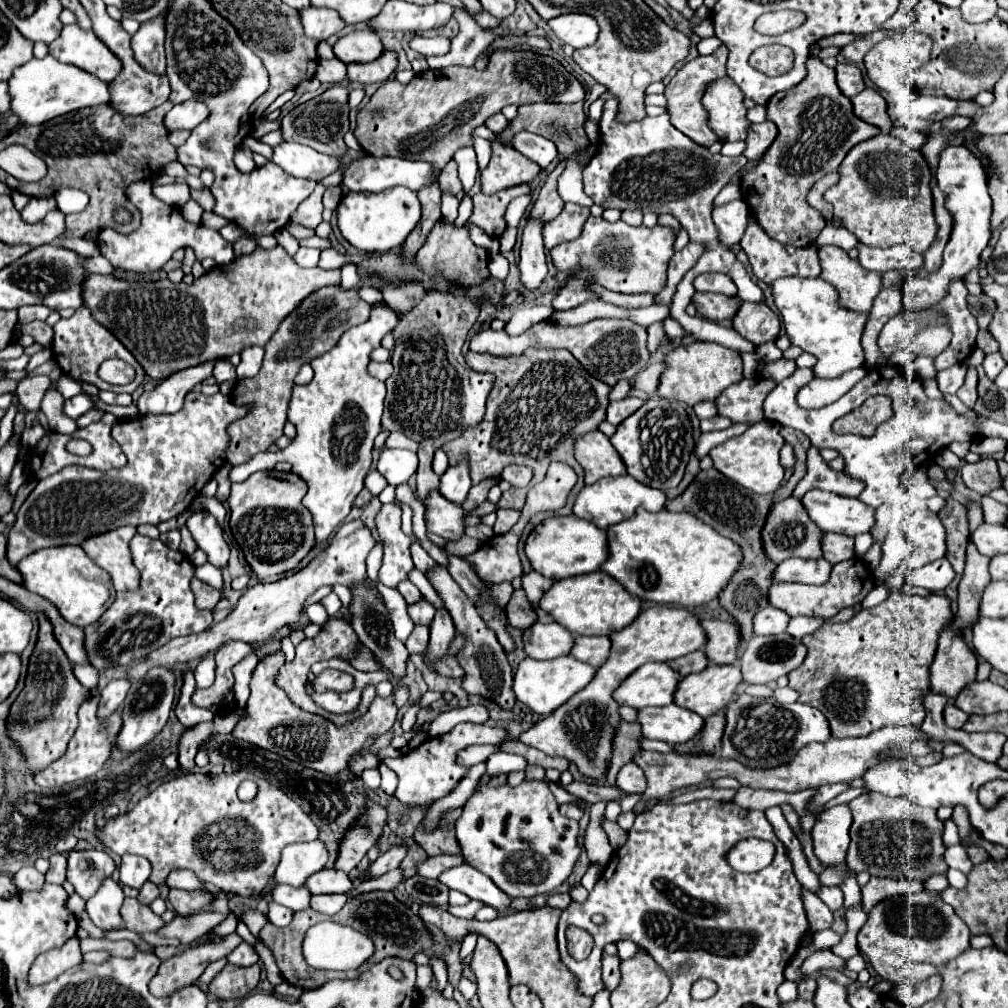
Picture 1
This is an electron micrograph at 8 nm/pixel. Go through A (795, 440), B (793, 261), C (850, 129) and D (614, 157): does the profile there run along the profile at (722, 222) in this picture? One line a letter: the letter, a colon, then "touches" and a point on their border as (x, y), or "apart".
A: apart
B: touches (744, 227)
C: touches (746, 204)
D: touches (718, 231)

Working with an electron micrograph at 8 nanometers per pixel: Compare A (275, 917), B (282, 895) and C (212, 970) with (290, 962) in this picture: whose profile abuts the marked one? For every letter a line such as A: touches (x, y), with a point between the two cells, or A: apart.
A: touches (282, 926)
B: touches (302, 910)
C: apart

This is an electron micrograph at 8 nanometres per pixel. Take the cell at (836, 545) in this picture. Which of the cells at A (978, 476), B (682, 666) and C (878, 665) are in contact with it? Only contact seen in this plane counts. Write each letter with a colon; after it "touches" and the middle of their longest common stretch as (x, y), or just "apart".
A: apart
B: apart
C: apart

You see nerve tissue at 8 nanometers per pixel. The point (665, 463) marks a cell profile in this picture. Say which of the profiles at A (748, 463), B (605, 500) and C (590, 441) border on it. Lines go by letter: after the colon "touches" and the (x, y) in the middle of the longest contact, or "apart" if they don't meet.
A: apart
B: touches (644, 483)
C: touches (619, 455)

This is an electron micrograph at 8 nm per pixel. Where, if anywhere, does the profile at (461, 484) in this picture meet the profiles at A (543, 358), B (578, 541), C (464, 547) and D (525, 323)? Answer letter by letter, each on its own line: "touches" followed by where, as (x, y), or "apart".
A: touches (468, 473)
B: apart
C: apart
D: apart

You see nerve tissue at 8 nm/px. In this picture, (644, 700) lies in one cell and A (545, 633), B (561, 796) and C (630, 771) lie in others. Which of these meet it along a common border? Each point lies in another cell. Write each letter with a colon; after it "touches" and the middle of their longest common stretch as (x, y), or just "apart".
A: apart
B: apart
C: apart

